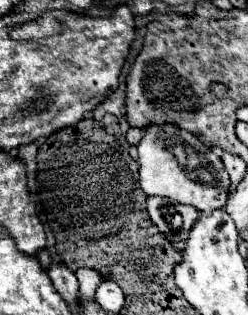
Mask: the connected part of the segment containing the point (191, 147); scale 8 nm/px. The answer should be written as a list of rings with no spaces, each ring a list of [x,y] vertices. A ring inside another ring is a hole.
[[[149,126],[149,130],[145,128],[145,136],[137,146],[137,152],[141,188],[147,196],[171,198],[173,202],[189,204],[205,214],[225,208],[225,202],[231,194],[229,174],[225,174],[221,158],[187,130],[177,126]]]

